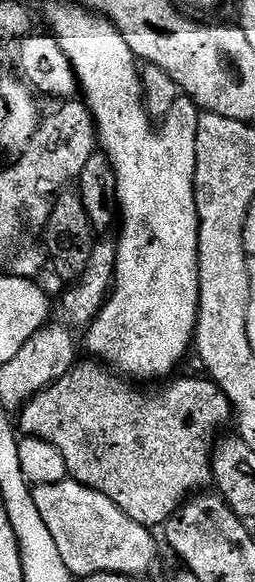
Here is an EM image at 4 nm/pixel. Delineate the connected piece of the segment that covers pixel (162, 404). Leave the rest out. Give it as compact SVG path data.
M97 361L88 362L78 362L66 375L59 377L59 381L55 381L50 387L45 388L44 391L40 391L38 395L34 395L21 408L19 412L19 418L21 418L21 423L19 419L20 434L25 437L42 439L48 443L53 443L55 449L59 449L59 453L63 453L63 461L67 461L67 469L69 470L68 478L72 479L74 483L82 483L84 487L89 487L93 491L103 493L103 497L107 497L107 501L111 501L119 509L123 509L123 513L127 513L127 517L131 517L131 521L139 521L139 525L150 529L164 528L169 518L190 497L196 496L202 489L208 488L205 486L210 486L213 477L213 469L211 466L211 444L214 442L213 434L216 431L223 430L228 423L230 426L231 420L234 418L233 407L229 404L229 398L208 377L200 377L201 379L174 378L162 386L166 386L162 391L140 391L137 388L140 386L134 385L128 378L114 373L108 366L102 365Z

